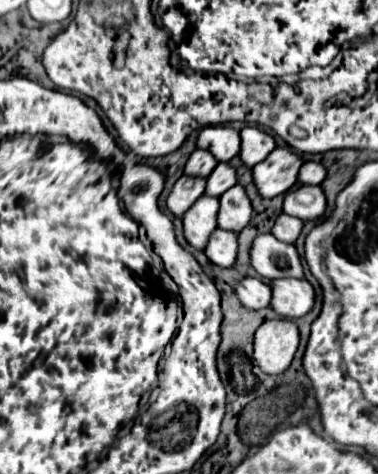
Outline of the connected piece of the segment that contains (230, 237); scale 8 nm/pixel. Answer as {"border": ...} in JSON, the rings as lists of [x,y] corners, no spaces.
{"border":[[[216,228],[204,252],[212,260],[212,264],[222,268],[232,268],[238,256],[238,232]]]}

